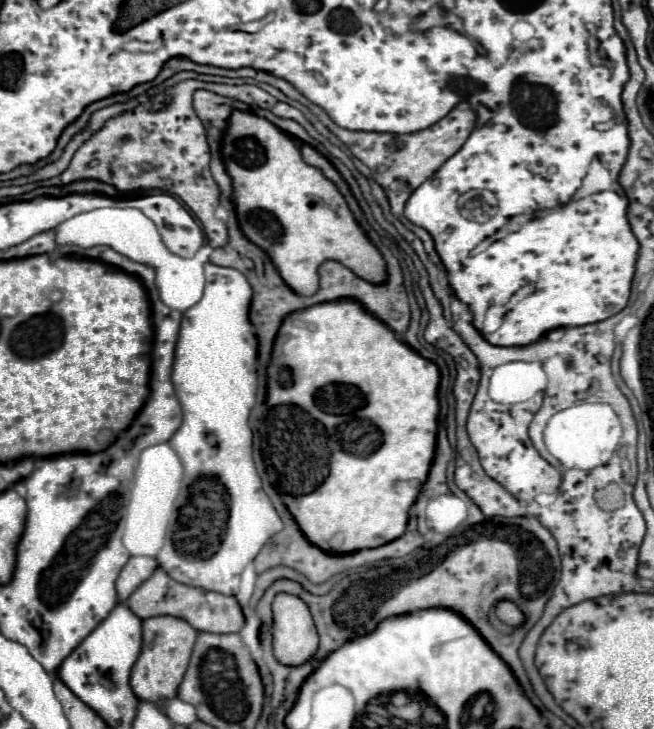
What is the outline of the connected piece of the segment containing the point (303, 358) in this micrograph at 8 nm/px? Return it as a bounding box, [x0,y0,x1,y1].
[266,298,440,552]

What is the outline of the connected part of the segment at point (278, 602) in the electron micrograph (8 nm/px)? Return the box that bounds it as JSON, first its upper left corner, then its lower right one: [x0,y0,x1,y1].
[272,594,318,666]

